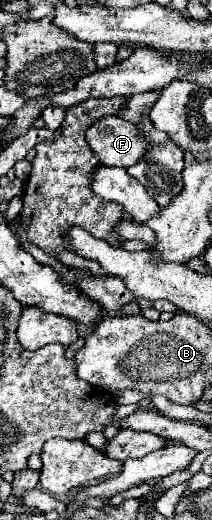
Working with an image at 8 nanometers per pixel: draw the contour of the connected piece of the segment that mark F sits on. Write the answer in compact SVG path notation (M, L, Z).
M102 117L88 133L86 141L106 167L132 167L152 147L142 129L122 117Z

